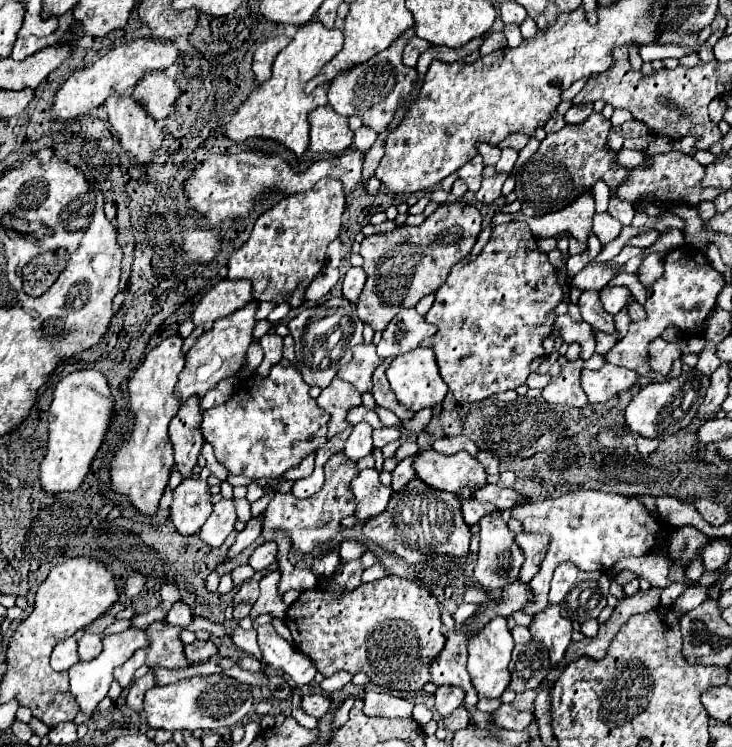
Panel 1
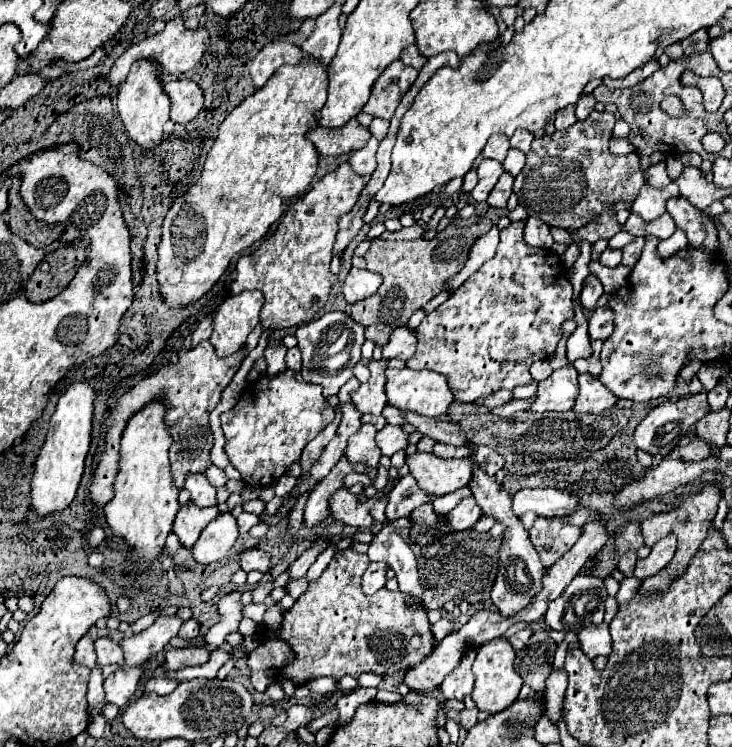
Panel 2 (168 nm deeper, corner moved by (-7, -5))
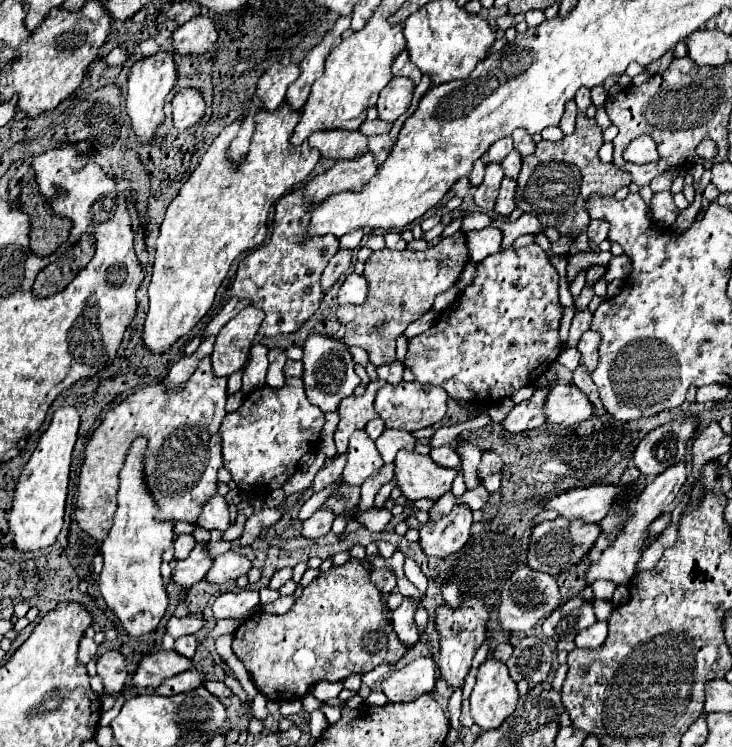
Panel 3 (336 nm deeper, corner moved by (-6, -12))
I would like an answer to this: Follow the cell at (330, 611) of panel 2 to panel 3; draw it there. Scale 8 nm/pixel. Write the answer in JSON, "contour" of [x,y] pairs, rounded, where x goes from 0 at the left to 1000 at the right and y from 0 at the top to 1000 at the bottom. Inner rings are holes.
{"contour":[[[480,747],[469,758],[452,758],[447,766],[439,766],[419,787],[414,787],[411,801],[392,822],[373,825],[348,819],[332,830],[318,854],[318,873],[340,897],[354,926],[367,937],[408,937],[422,929],[430,913],[466,913],[480,902],[499,902],[523,886],[534,892],[542,889],[556,873],[556,865],[540,851],[529,825],[531,822],[520,806],[520,793],[504,779],[504,766],[499,763],[496,752]]]}

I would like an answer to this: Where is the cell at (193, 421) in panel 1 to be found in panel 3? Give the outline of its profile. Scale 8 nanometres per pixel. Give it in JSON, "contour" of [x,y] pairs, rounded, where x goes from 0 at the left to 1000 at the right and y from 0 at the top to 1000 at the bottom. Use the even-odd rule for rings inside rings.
{"contour":[[[294,661],[283,675],[277,675],[277,685],[269,693],[269,701],[280,710],[310,710],[316,696],[313,696],[313,677],[302,661]]]}

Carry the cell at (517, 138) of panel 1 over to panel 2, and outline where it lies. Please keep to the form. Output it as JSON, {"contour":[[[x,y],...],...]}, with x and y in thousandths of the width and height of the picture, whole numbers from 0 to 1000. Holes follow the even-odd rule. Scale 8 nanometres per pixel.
{"contour":[[[705,173],[705,178],[697,183],[697,194],[705,197],[705,199],[710,199],[713,205],[721,205],[727,186],[730,186],[730,181],[727,181],[724,175],[719,175],[719,173]]]}

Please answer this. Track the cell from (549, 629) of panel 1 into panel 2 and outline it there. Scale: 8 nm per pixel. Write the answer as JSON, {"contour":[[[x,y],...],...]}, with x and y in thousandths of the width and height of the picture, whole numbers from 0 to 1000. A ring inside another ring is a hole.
{"contour":[[[754,898],[754,904],[746,912],[746,957],[754,960],[754,965],[765,963],[773,917],[776,917],[776,904],[770,898]]]}

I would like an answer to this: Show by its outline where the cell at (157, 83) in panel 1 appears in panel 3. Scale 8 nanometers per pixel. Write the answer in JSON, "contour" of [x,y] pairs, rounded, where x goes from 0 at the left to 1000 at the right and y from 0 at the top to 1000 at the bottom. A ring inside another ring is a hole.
{"contour":[[[266,118],[245,120],[236,129],[234,142],[236,142],[236,166],[242,171],[258,171],[266,163],[272,163],[280,153],[280,134],[275,123]]]}

